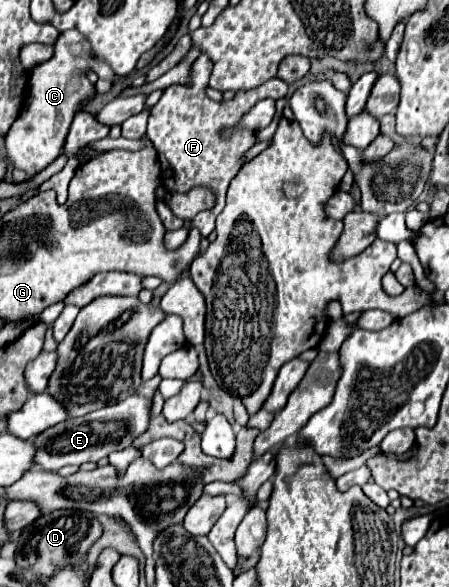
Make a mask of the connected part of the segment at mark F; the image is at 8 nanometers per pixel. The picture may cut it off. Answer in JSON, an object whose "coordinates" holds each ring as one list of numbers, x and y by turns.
{"coordinates":[[201,54,193,62,191,82,173,84,173,86,165,88,161,100,151,110,149,126,147,126,147,136,153,140,153,144,159,152,163,188,169,194,171,192,187,194,195,186,205,186,217,196,217,204,213,208,203,210,193,218,193,226,199,228,203,238,215,230,215,218,225,206,227,186,241,168,239,158,255,142,255,136,249,130,237,128,229,140,221,138,219,130,223,126,235,126,237,120,241,118,241,114,247,112,257,100,261,100,261,98,277,100,281,96,287,96,287,92,289,92,289,84,285,84,279,76,275,76,273,80,267,80,265,84,261,84,261,88,255,88,249,92,235,92,231,102,213,102,206,94,212,67,213,63,210,58]]}

